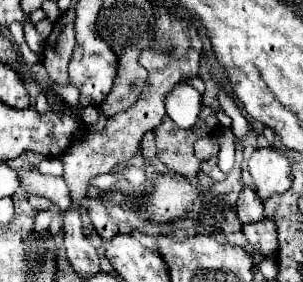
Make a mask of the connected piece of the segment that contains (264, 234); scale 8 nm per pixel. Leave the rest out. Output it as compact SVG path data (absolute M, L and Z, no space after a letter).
M263 219L259 223L247 223L243 225L243 235L247 237L255 253L263 257L273 257L277 253L277 233L273 221Z

